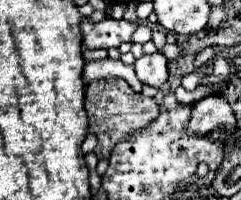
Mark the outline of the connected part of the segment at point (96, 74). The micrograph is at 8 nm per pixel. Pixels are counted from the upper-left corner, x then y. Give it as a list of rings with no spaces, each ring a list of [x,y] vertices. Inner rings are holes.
[[[102,59],[102,61],[90,61],[84,67],[84,73],[82,73],[84,85],[88,85],[94,79],[104,79],[104,77],[122,77],[128,81],[130,87],[134,87],[136,93],[142,91],[142,81],[136,79],[134,65],[124,65],[122,61],[114,61],[114,59]]]

